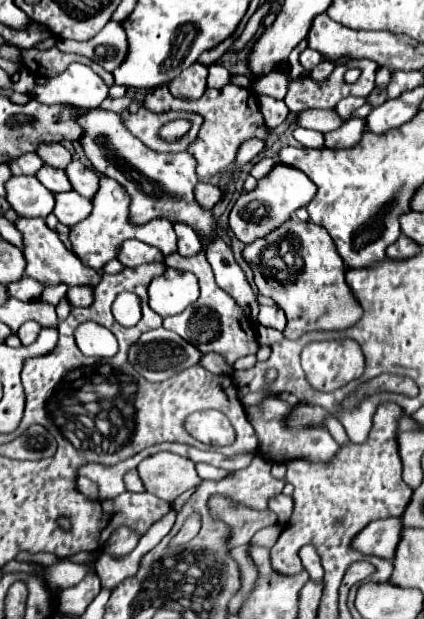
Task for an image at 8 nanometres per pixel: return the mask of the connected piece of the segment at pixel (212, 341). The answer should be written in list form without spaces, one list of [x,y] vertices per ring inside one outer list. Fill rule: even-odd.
[[[198,235],[200,243],[202,243],[202,249],[200,253],[192,255],[192,257],[184,257],[180,255],[178,251],[176,253],[170,253],[166,255],[164,263],[172,269],[186,269],[186,271],[192,271],[198,281],[200,281],[200,297],[196,299],[194,305],[190,305],[186,311],[182,311],[180,315],[174,315],[174,317],[166,317],[164,319],[164,329],[170,329],[174,333],[178,333],[182,339],[186,339],[188,343],[192,343],[198,351],[202,353],[208,353],[208,351],[214,351],[218,355],[222,355],[226,359],[226,363],[232,367],[236,359],[240,357],[246,357],[246,355],[254,355],[258,349],[260,349],[260,343],[256,339],[256,333],[252,329],[250,323],[246,323],[246,319],[242,319],[242,311],[238,311],[236,303],[230,299],[230,295],[226,295],[214,281],[214,273],[212,273],[212,267],[206,259],[206,249],[210,245],[210,241],[204,237],[204,235]],[[184,315],[190,315],[192,319],[184,319]]]

